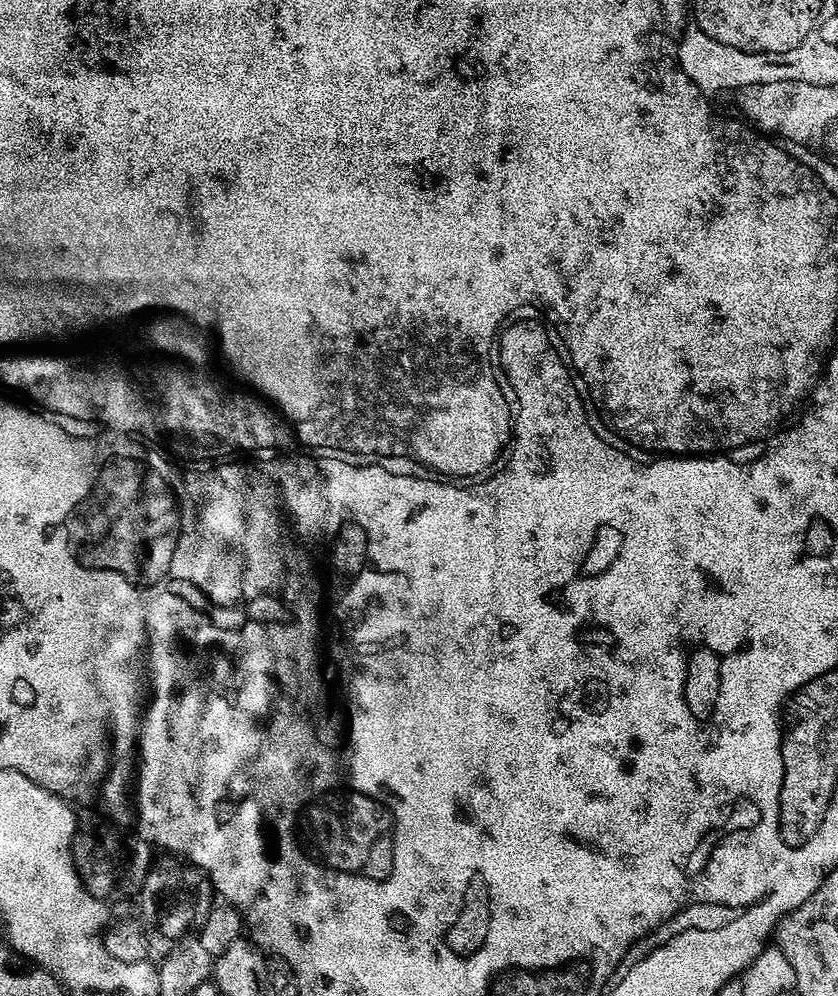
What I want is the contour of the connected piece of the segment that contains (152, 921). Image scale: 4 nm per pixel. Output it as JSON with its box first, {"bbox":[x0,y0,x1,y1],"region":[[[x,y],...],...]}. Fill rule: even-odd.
{"bbox":[138,858,214,954],"region":[[[176,858],[169,861],[169,864],[153,866],[146,874],[146,882],[138,889],[138,911],[144,918],[148,947],[159,954],[171,952],[191,933],[188,932],[191,928],[192,931],[199,929],[214,906],[214,889],[202,869]]]}

